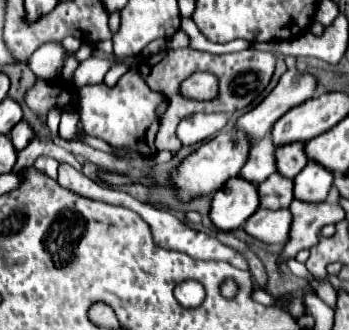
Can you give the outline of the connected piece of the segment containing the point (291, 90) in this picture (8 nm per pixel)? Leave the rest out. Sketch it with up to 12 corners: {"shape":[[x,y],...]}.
{"shape":[[293,57],[277,87],[237,129],[257,141],[279,117],[317,93],[317,77],[301,73]]}

